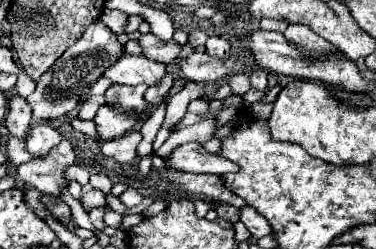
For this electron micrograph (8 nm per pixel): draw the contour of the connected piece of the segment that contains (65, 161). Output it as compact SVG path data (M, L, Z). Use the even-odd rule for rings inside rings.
M62 139L62 143L50 151L45 158L35 158L30 163L21 164L16 173L18 185L34 187L44 195L60 195L60 189L68 183L62 169L74 163L76 155L72 143Z

